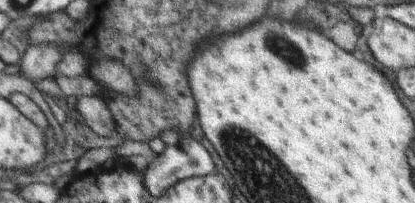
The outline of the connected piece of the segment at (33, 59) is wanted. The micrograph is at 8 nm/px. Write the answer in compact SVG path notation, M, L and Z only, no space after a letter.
M34 43L33 47L28 46L25 55L20 59L20 73L24 78L27 78L34 84L55 74L55 65L61 60L63 51L57 47L52 47L50 43Z

